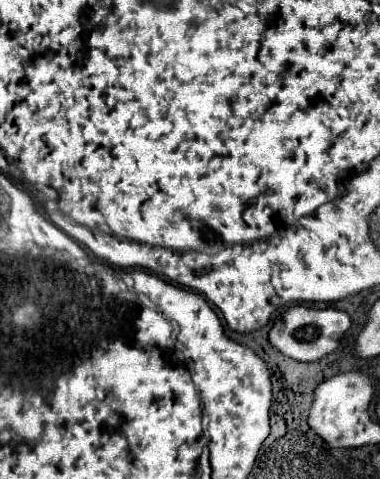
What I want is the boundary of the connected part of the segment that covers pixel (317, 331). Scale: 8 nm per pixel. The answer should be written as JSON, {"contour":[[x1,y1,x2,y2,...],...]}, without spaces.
{"contour":[[295,305,295,307,289,307,287,313,281,317,279,327,275,321,275,325,269,331,269,341,283,355,295,361,311,363,311,361,319,361,327,357,329,353,333,353,339,347,341,337,349,331,349,327,351,327,351,317,345,311,337,311,333,307,309,309,303,305]]}

